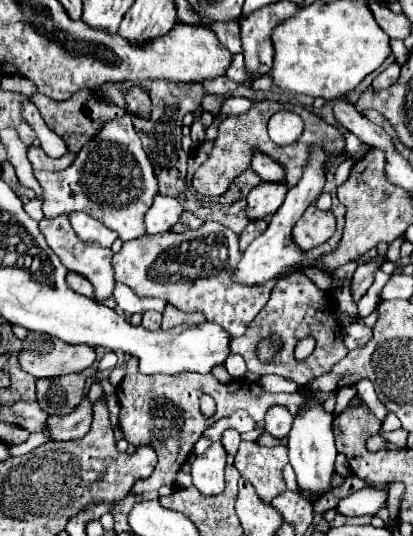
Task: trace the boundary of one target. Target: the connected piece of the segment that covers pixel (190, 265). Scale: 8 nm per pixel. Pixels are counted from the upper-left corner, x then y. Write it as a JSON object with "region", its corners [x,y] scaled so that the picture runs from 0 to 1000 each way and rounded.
{"region":[[[496,414],[477,429],[448,429],[448,433],[395,433],[380,440],[341,440],[327,448],[312,448],[298,455],[298,463],[274,478],[274,504],[278,504],[278,522],[308,530],[337,556],[395,556],[424,575],[443,582],[487,582],[506,601],[521,601],[540,608],[550,619],[564,627],[584,627],[603,601],[632,582],[632,575],[646,567],[656,537],[666,534],[671,522],[651,522],[632,534],[574,534],[559,522],[564,504],[574,500],[574,489],[584,481],[579,470],[579,440],[535,422],[530,414]]]}

